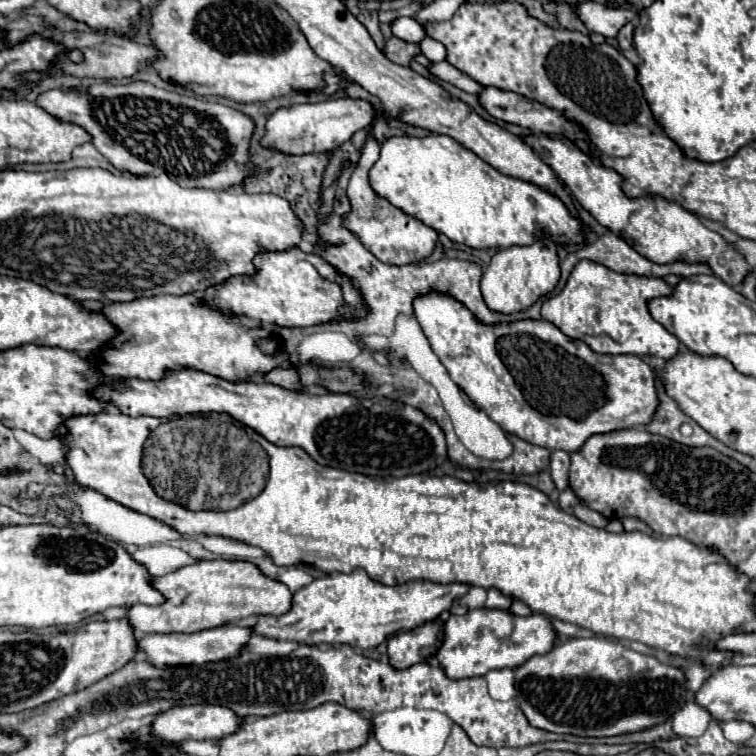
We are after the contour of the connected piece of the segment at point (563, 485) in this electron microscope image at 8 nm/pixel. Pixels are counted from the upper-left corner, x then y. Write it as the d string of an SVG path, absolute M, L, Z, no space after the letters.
M553 451L551 453L551 477L557 485L559 491L567 489L567 475L569 475L569 465L571 465L571 457L567 451Z

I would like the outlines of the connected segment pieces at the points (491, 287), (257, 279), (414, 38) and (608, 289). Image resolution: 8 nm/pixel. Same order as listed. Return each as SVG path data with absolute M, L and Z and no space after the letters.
M541 239L529 247L507 247L493 255L487 271L481 277L481 293L491 311L519 313L533 307L543 295L555 289L559 281L557 247L551 239Z
M297 247L285 253L261 253L253 263L257 265L257 275L253 279L231 277L223 285L209 287L205 301L223 313L237 313L279 327L313 327L333 319L357 321L369 313L353 281L319 255L303 253Z
M399 17L393 23L393 35L405 43L421 43L425 39L425 29L413 17Z
M585 259L575 265L565 289L543 303L541 317L559 327L565 335L585 341L595 353L631 353L637 357L653 355L661 359L673 359L679 353L679 339L659 325L649 313L649 301L653 297L671 295L673 287L663 279L621 275Z

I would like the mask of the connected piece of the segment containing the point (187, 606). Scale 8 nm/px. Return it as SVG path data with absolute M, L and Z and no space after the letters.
M197 561L173 573L153 577L151 585L163 593L165 601L161 605L131 605L127 609L125 617L137 637L147 633L195 633L251 615L281 615L289 611L291 601L291 591L283 583L265 577L253 563L245 561Z

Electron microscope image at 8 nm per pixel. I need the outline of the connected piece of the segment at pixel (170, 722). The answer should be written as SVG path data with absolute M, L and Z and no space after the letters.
M187 705L187 707L171 707L163 713L159 713L151 725L151 735L159 737L163 741L185 741L185 739L197 739L197 741L205 741L205 739L221 739L225 735L235 733L239 727L239 717L223 705Z

